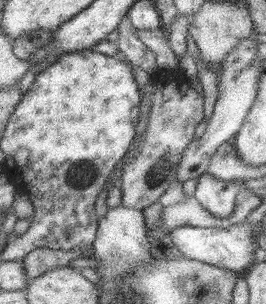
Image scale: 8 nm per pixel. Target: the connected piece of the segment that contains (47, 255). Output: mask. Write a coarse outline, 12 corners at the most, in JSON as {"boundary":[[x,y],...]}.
{"boundary":[[36,248],[26,255],[29,278],[65,267],[85,252]]}

